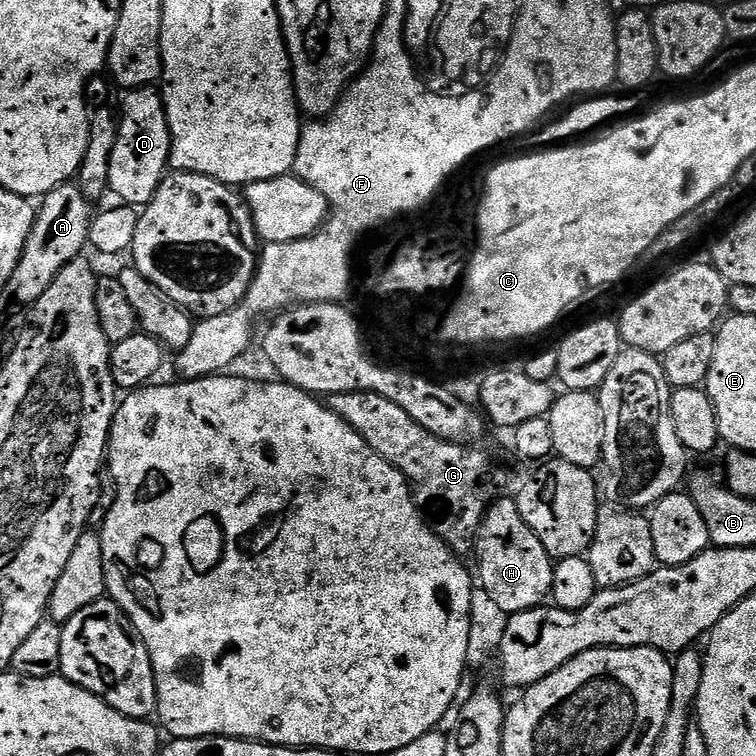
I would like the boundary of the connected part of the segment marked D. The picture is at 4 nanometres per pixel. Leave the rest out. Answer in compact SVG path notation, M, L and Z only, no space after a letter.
M155 87L134 88L125 96L128 97L125 98L124 105L119 105L118 108L120 129L114 142L114 154L110 154L108 187L111 195L116 195L120 199L117 201L125 205L147 206L170 168L170 126L163 95Z

